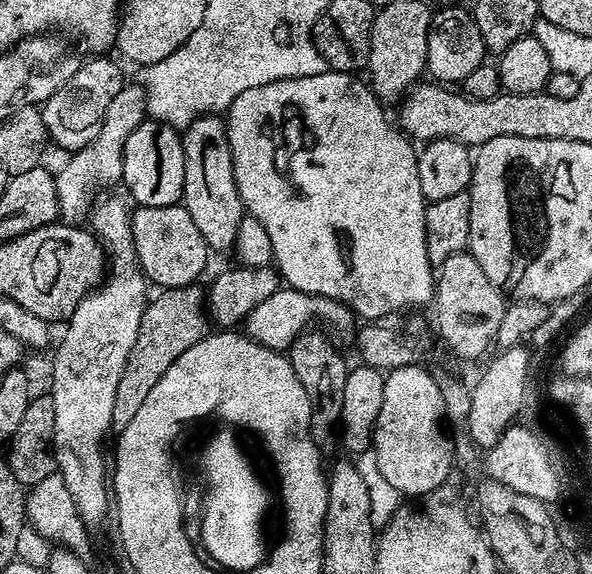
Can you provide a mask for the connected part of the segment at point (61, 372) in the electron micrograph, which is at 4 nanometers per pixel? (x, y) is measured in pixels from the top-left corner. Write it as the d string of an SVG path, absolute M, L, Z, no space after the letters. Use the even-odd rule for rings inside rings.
M102 196L100 200L94 204L91 210L92 232L96 233L98 241L105 246L106 250L111 254L111 276L100 287L88 293L79 304L75 307L75 311L69 316L67 324L64 326L65 334L61 337L61 342L57 345L57 354L53 357L53 390L51 396L55 403L55 431L53 432L53 460L55 462L56 472L61 474L63 483L67 487L67 491L71 491L71 497L75 499L75 505L79 511L79 515L84 519L86 525L96 527L105 521L105 516L111 513L111 485L107 480L107 453L101 450L101 444L105 441L105 436L111 433L113 423L113 412L115 411L115 387L119 387L119 375L123 375L123 367L127 367L127 359L131 355L131 347L135 347L135 335L139 335L139 323L143 319L143 311L147 304L147 296L145 297L145 285L147 286L147 278L141 272L140 265L137 264L137 253L133 250L133 232L131 231L130 206L125 206L117 197Z

